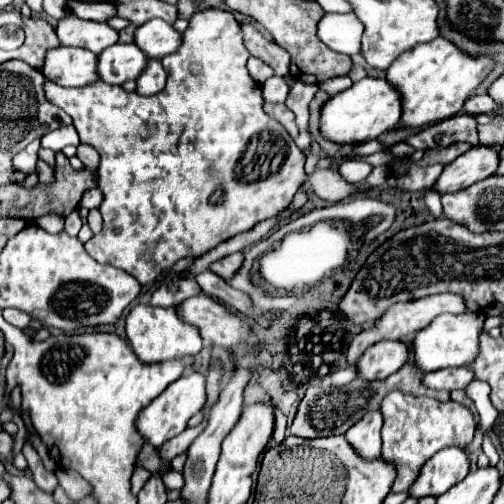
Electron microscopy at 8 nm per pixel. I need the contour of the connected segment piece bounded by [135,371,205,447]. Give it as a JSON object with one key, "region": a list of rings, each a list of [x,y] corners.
{"region":[[[189,371],[185,375],[181,375],[177,381],[173,381],[159,397],[155,397],[137,417],[135,427],[141,433],[141,437],[145,437],[145,441],[153,447],[163,445],[165,441],[173,439],[175,435],[179,435],[185,427],[187,421],[199,413],[205,405],[205,377],[199,371]]]}

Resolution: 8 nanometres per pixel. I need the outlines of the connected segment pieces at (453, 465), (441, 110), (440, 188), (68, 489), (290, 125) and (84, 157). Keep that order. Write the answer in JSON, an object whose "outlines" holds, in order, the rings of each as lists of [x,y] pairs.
{"outlines":[[[[447,447],[441,449],[433,459],[429,459],[417,477],[413,481],[413,487],[409,487],[409,497],[413,499],[423,499],[423,497],[439,497],[443,495],[449,487],[465,479],[469,473],[469,457],[465,451]]],[[[443,37],[415,45],[409,53],[401,53],[385,75],[389,85],[401,95],[401,127],[419,129],[457,115],[463,109],[463,101],[489,75],[491,69],[493,61],[489,57],[473,59]]],[[[499,145],[493,147],[473,147],[459,155],[455,161],[445,165],[441,177],[435,181],[433,189],[441,195],[461,191],[485,177],[491,177],[499,163]]],[[[57,471],[55,473],[57,479],[59,479],[59,485],[65,489],[65,493],[71,497],[71,499],[83,499],[85,495],[91,493],[91,485],[75,471]]],[[[263,103],[265,113],[269,113],[269,117],[273,117],[275,121],[279,121],[295,139],[297,137],[297,125],[295,125],[295,115],[283,105],[283,103]]],[[[79,143],[79,147],[77,147],[77,157],[79,157],[81,163],[85,165],[85,169],[89,169],[89,171],[95,171],[95,167],[99,165],[99,155],[95,153],[95,149],[93,149],[91,145]]]]}

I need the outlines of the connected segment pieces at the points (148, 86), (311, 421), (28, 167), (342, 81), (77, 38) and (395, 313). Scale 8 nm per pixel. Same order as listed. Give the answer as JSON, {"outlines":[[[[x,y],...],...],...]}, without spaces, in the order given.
{"outlines":[[[[149,59],[149,65],[145,65],[141,77],[137,77],[137,93],[139,95],[155,95],[165,87],[167,73],[159,59]]],[[[413,363],[403,365],[397,373],[389,375],[383,381],[365,381],[365,379],[355,379],[343,387],[309,387],[303,401],[299,403],[297,415],[293,419],[293,423],[289,425],[289,433],[297,435],[297,437],[307,437],[307,439],[315,439],[315,437],[331,437],[331,435],[343,435],[351,425],[355,425],[367,411],[375,411],[381,407],[383,397],[393,391],[399,389],[403,393],[413,393],[413,395],[429,395],[435,397],[439,401],[447,401],[449,393],[447,391],[433,391],[433,389],[425,389],[421,385],[421,371],[413,373]]],[[[39,139],[29,143],[21,153],[17,153],[17,157],[13,157],[13,169],[25,175],[31,175],[37,163],[37,151],[39,151]]],[[[348,76],[335,77],[319,84],[319,88],[330,95],[335,95],[352,85]]],[[[69,15],[67,19],[61,19],[57,23],[57,37],[61,45],[85,47],[99,55],[105,47],[117,43],[119,33],[111,29],[107,23],[83,21],[75,15]]],[[[441,293],[441,295],[429,295],[429,297],[421,297],[421,299],[413,299],[413,301],[407,301],[407,303],[397,303],[397,305],[391,305],[381,317],[377,317],[373,321],[373,327],[369,329],[363,329],[359,335],[353,337],[349,349],[347,349],[347,361],[349,365],[353,365],[353,361],[357,361],[357,357],[363,353],[363,349],[367,349],[369,345],[381,341],[381,339],[405,339],[405,337],[411,337],[413,333],[417,333],[419,329],[423,329],[433,317],[441,315],[441,313],[463,313],[465,311],[465,305],[461,301],[461,297],[453,295],[453,293]]]]}

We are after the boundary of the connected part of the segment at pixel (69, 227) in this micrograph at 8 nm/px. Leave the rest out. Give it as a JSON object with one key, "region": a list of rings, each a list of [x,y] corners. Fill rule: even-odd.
{"region":[[[73,211],[69,217],[65,217],[65,233],[77,235],[79,229],[81,229],[81,217],[79,217],[79,211]]]}

